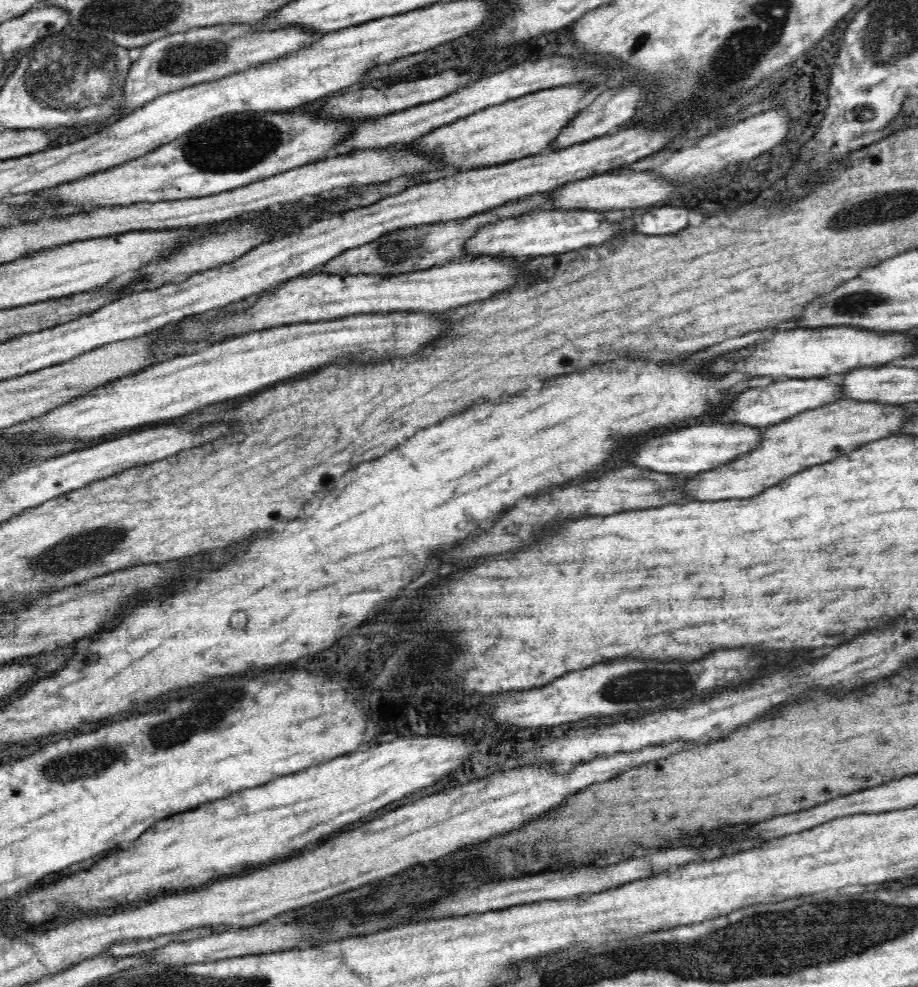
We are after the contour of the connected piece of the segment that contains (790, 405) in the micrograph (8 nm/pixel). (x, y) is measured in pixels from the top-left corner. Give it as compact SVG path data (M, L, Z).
M808 378L808 380L786 380L786 382L772 382L766 388L754 388L740 394L740 398L724 412L724 422L742 422L750 426L768 426L784 422L800 412L820 408L838 400L842 394L842 384L824 380L824 378Z

